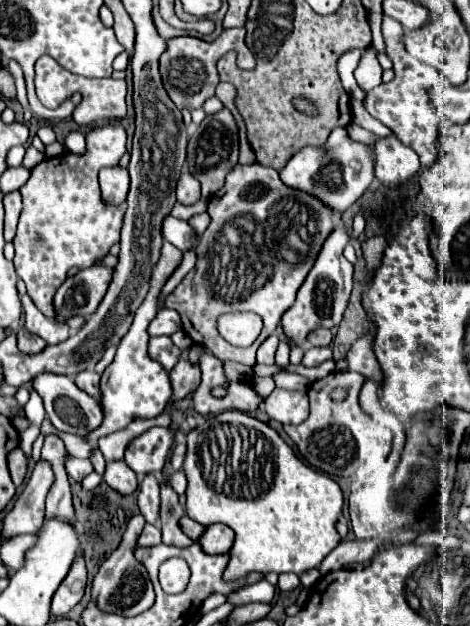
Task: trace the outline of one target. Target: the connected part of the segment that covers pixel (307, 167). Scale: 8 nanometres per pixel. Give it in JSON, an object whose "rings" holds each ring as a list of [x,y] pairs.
{"rings":[[[335,128],[325,148],[303,148],[279,170],[279,178],[285,186],[315,196],[321,204],[331,208],[335,216],[341,216],[371,186],[375,176],[369,148],[353,142],[345,128]]]}

